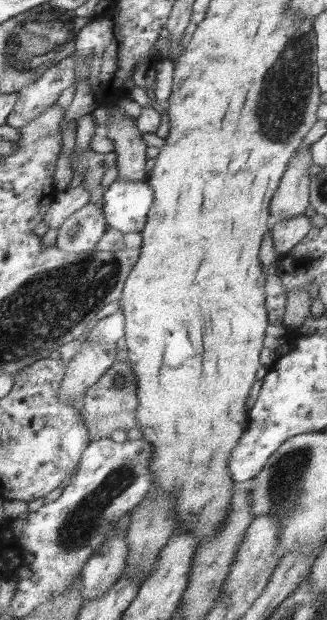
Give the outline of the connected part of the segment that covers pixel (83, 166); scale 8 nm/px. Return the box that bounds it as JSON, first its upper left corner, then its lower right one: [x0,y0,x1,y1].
[71,147,116,210]

